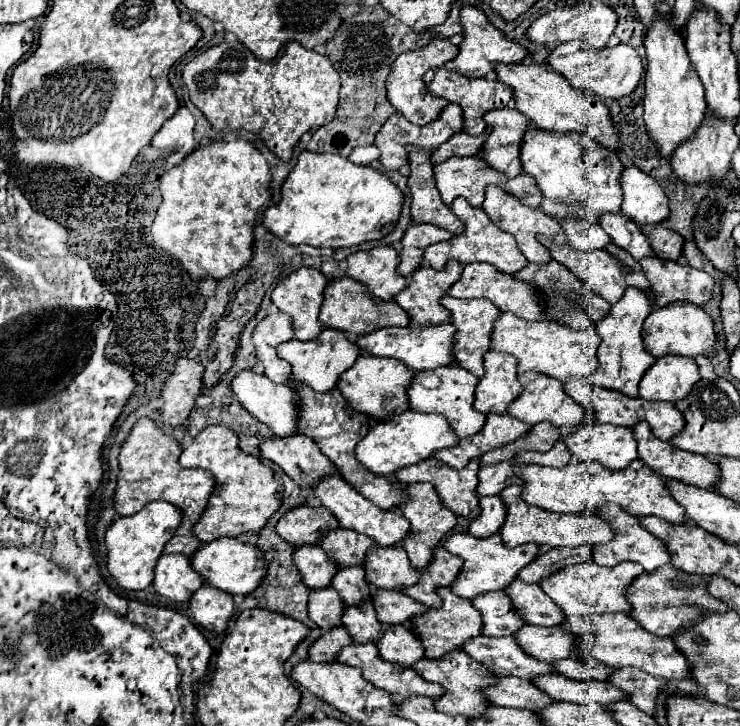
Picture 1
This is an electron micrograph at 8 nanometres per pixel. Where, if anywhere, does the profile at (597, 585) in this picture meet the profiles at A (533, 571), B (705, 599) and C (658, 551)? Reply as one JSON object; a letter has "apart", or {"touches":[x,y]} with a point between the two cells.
{"A":{"touches":[563,567]},"B":{"touches":[626,588]},"C":{"touches":[619,563]}}

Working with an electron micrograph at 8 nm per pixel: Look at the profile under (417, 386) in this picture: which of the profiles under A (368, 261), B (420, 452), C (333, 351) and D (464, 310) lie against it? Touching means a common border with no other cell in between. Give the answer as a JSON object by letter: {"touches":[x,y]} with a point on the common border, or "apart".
{"A":"apart","B":{"touches":[439,414]},"C":"apart","D":{"touches":[466,369]}}

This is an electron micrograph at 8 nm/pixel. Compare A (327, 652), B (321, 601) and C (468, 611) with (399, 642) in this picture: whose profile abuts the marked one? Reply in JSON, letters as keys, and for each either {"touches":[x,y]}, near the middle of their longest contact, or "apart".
{"A":"apart","B":"apart","C":{"touches":[420,640]}}

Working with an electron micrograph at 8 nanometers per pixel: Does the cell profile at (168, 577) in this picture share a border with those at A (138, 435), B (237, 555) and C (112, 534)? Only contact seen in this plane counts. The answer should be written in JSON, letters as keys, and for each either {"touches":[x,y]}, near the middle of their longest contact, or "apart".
{"A":{"touches":[177,553]},"B":{"touches":[195,571]},"C":{"touches":[154,568]}}

